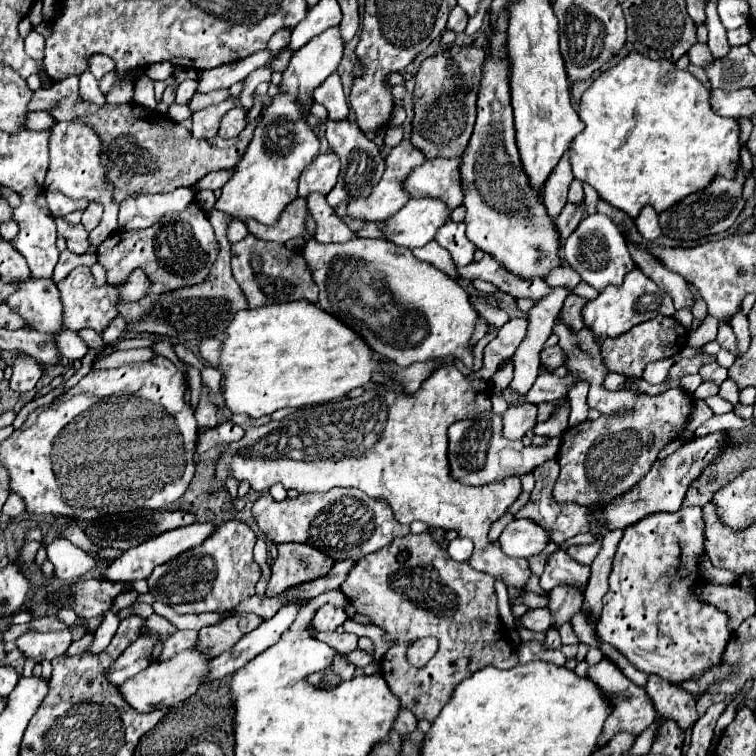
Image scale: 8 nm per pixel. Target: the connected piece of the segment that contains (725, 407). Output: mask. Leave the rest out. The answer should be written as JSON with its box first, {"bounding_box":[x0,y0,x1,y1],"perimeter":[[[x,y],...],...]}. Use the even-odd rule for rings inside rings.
{"bounding_box":[705,395,733,414],"perimeter":[[[718,395],[707,398],[705,402],[714,414],[724,414],[733,410],[733,405],[720,398]]]}

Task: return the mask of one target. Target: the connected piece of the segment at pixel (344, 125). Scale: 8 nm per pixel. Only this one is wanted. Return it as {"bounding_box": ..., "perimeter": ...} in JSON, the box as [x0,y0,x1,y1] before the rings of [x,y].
{"bounding_box":[325,120,385,206],"perimeter":[[[327,120],[325,124],[327,124],[327,134],[325,136],[327,136],[333,152],[337,152],[339,158],[341,158],[339,180],[337,180],[335,188],[327,194],[329,206],[337,206],[339,202],[349,204],[351,200],[367,198],[369,192],[375,188],[375,184],[379,184],[379,180],[381,180],[381,176],[385,172],[385,160],[383,160],[383,156],[379,152],[379,146],[375,146],[371,140],[367,140],[365,134],[351,120],[343,120],[343,122]]]}

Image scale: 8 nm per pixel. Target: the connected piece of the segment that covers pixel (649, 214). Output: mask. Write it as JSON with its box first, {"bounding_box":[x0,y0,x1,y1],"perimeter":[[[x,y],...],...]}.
{"bounding_box":[635,204,661,242],"perimeter":[[[647,204],[647,206],[639,212],[639,216],[635,218],[635,226],[637,226],[639,234],[641,234],[645,240],[649,240],[649,242],[653,242],[655,238],[661,236],[661,228],[659,228],[657,212],[655,212],[649,204]]]}

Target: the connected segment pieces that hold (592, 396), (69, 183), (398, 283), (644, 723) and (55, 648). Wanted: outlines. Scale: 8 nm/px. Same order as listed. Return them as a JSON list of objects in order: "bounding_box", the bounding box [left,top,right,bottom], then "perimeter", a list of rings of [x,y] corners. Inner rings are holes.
[{"bounding_box":[553,320,693,508],"perimeter":[[[557,320],[553,332],[559,336],[559,346],[567,358],[565,368],[569,374],[591,384],[587,404],[601,412],[597,420],[587,420],[585,424],[581,422],[563,434],[563,444],[559,450],[561,474],[555,482],[553,496],[557,502],[575,502],[591,508],[627,492],[649,472],[651,464],[657,460],[657,452],[683,434],[693,402],[679,388],[669,388],[661,396],[647,396],[629,388],[609,392],[603,388],[607,368],[603,366],[599,344],[593,334],[587,328],[573,334],[561,320]],[[649,434],[655,436],[653,446],[647,444]]]},{"bounding_box":[45,120,119,246],"perimeter":[[[81,120],[55,122],[49,138],[49,154],[51,154],[51,164],[45,178],[47,190],[59,190],[69,198],[87,198],[103,206],[103,220],[89,234],[91,246],[99,246],[107,236],[111,236],[111,232],[117,230],[119,204],[113,202],[113,188],[107,182],[107,170],[101,164],[101,140],[97,132],[91,126],[81,124]]]},{"bounding_box":[303,238,479,368],"perimeter":[[[351,238],[343,244],[321,244],[309,240],[303,254],[313,272],[313,280],[319,286],[319,306],[355,330],[379,358],[387,358],[401,368],[443,356],[461,358],[467,366],[473,364],[473,348],[469,346],[469,340],[479,316],[469,304],[467,292],[445,272],[417,260],[411,250],[399,248],[381,238]]]},{"bounding_box":[587,658,657,748],"perimeter":[[[603,658],[599,664],[589,666],[587,678],[589,680],[595,680],[595,684],[599,684],[603,696],[607,696],[611,700],[611,706],[613,706],[613,712],[607,718],[607,724],[603,726],[603,736],[599,736],[599,748],[607,746],[609,740],[617,732],[629,732],[633,736],[639,736],[645,728],[649,728],[649,724],[653,724],[653,720],[657,720],[655,708],[651,704],[651,698],[645,692],[645,688],[631,684],[631,680],[627,680],[627,676],[623,676],[623,672],[611,660]]]},{"bounding_box":[15,628,71,664],"perimeter":[[[67,628],[57,632],[29,630],[23,636],[19,636],[15,644],[25,658],[31,658],[37,664],[41,664],[43,660],[53,660],[67,652],[67,648],[71,646],[71,632]]]}]

